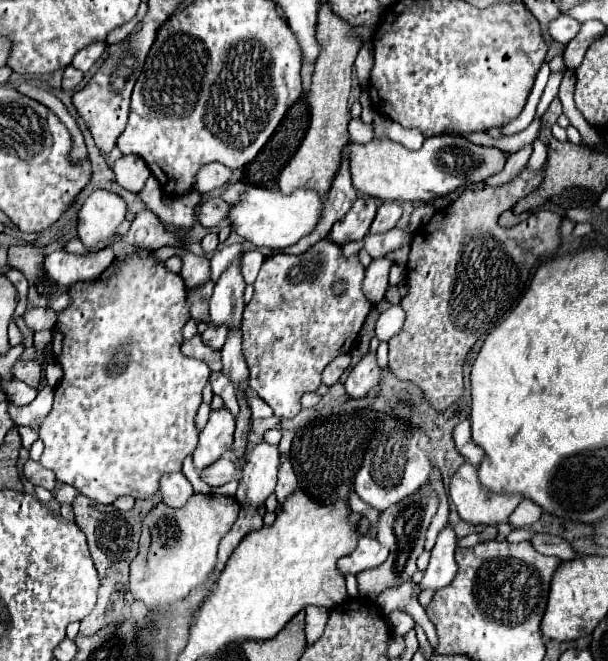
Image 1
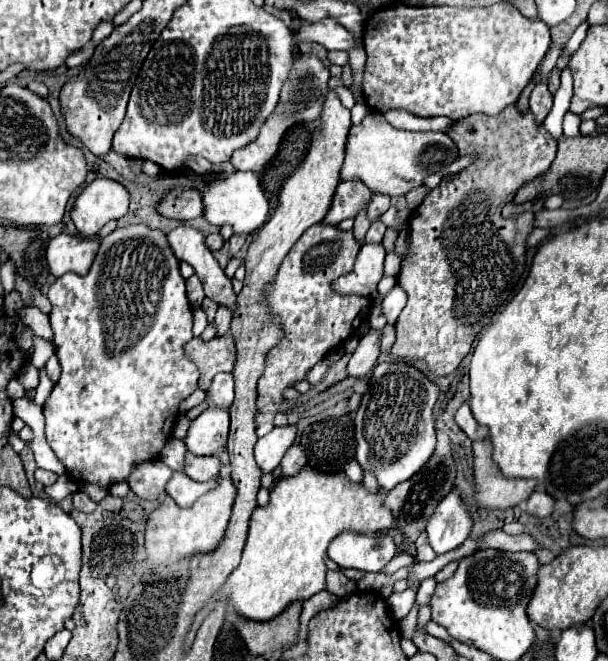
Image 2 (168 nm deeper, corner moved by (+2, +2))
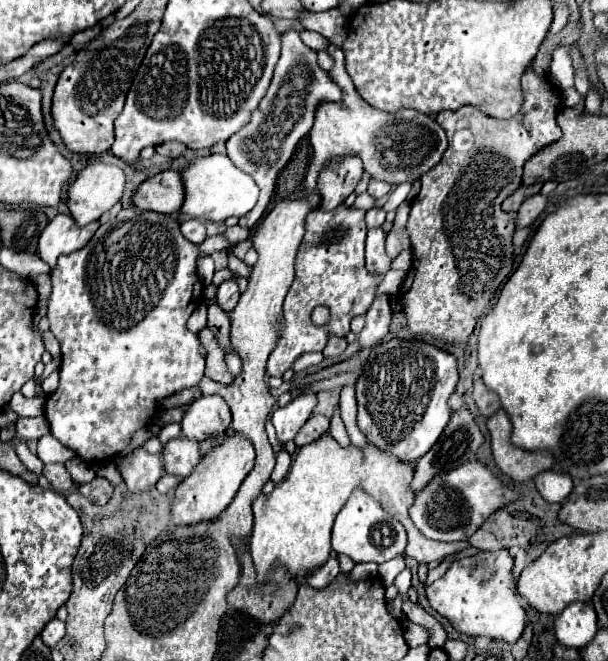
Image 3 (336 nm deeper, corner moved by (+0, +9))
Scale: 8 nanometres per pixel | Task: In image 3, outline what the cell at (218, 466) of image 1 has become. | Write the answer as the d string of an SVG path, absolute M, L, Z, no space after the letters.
M181 436L177 440L171 440L165 448L163 448L163 464L165 464L165 472L187 478L197 464L201 462L203 454L199 450L199 444Z

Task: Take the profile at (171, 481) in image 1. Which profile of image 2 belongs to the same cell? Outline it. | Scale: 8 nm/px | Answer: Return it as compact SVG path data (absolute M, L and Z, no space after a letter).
M151 459L135 467L127 483L137 497L153 501L165 497L165 485L171 479L171 475L173 471L167 465L163 465L159 459Z

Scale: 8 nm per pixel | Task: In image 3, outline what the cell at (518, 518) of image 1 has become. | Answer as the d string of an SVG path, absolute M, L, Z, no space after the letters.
M551 470L541 472L541 476L535 478L535 486L547 502L557 502L557 504L561 504L573 490L573 482L567 474L559 474Z

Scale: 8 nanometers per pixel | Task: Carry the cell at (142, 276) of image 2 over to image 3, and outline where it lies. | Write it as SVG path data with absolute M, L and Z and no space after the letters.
M129 208L121 210L115 220L101 224L85 248L61 256L51 270L53 292L47 318L51 332L61 342L63 360L59 388L45 402L45 418L51 434L87 464L95 466L125 452L133 434L157 416L163 398L193 388L203 378L205 356L199 352L197 334L187 328L189 316L201 302L195 262L197 244L179 232L177 216Z

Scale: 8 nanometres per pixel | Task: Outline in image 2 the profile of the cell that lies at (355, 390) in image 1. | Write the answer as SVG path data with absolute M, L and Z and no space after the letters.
M369 329L367 333L361 335L359 347L351 355L351 361L347 367L351 377L365 377L375 367L379 349L381 349L381 337L383 337L383 331L375 331L375 329Z

